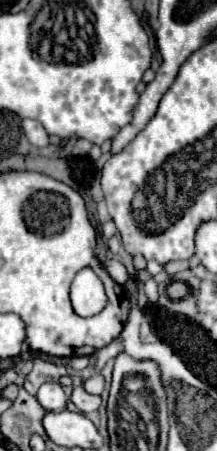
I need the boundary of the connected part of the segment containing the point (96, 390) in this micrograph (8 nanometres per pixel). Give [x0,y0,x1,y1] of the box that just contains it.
[84,374,104,394]

